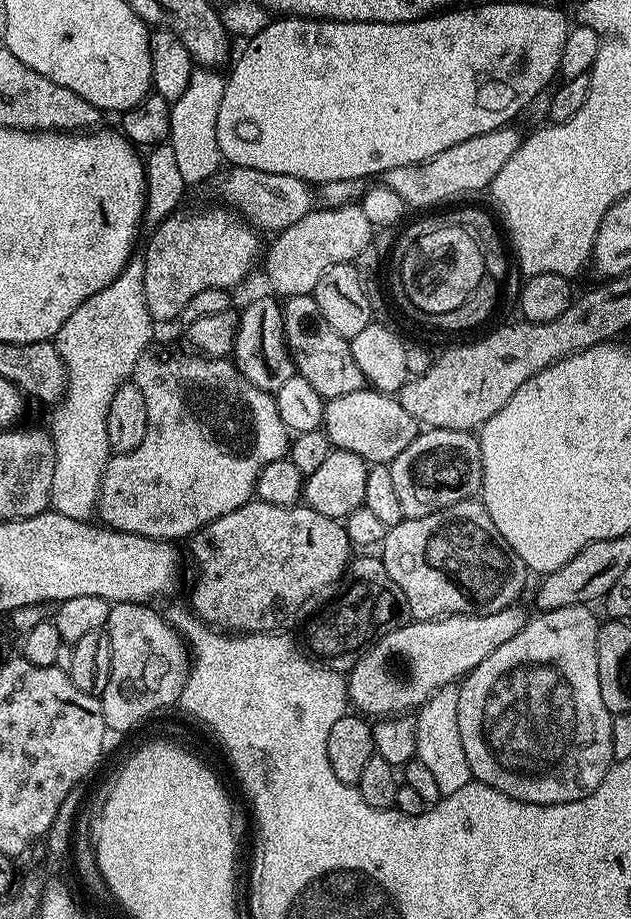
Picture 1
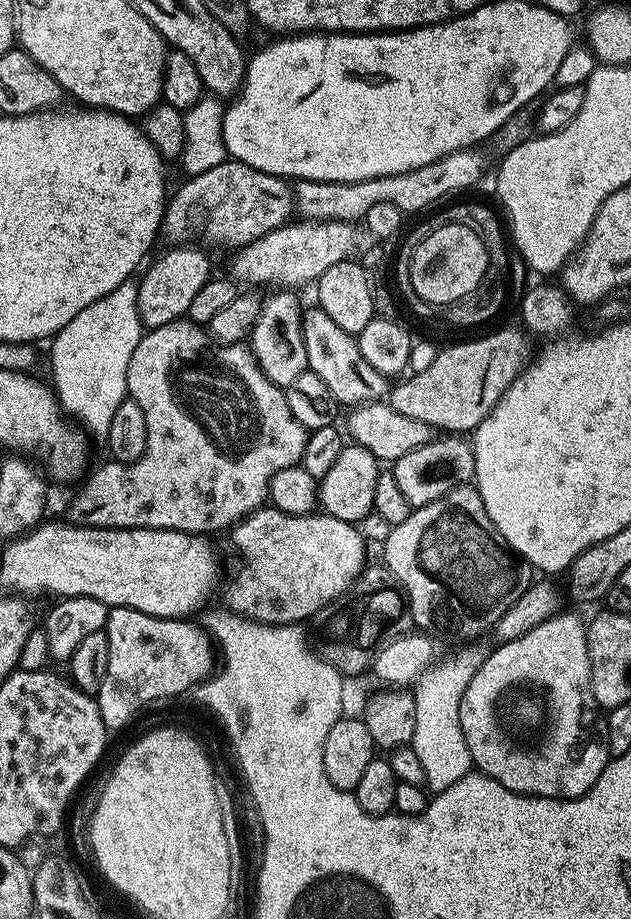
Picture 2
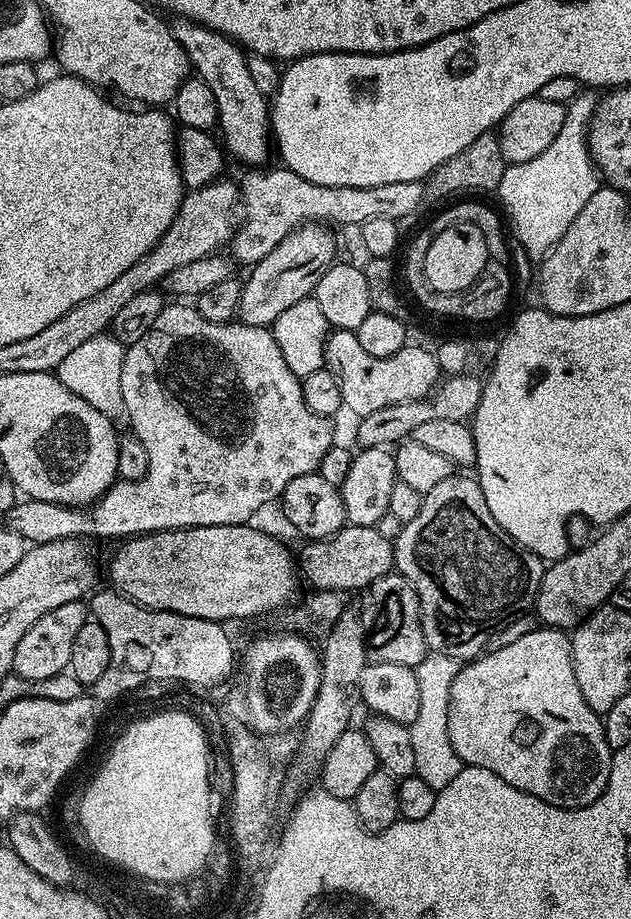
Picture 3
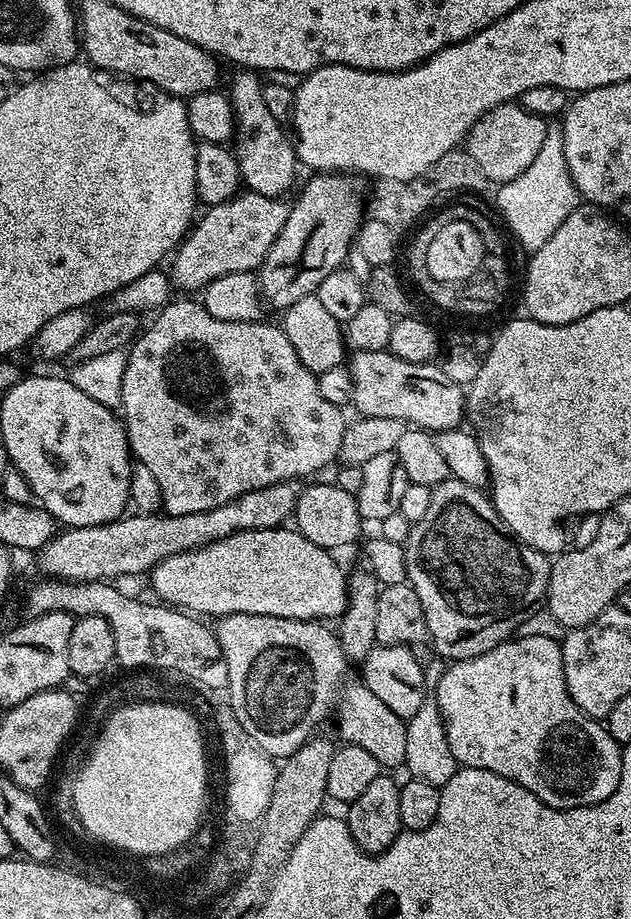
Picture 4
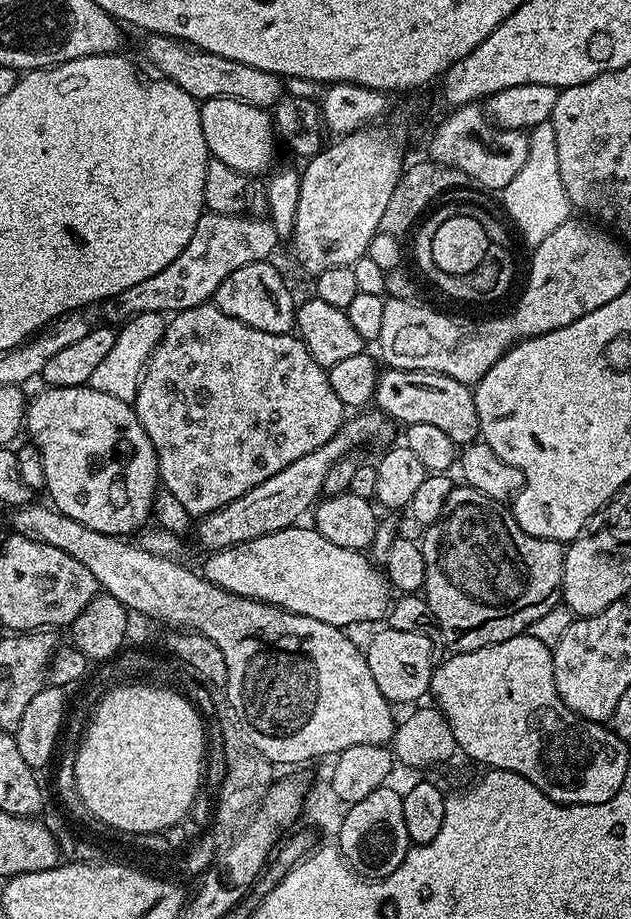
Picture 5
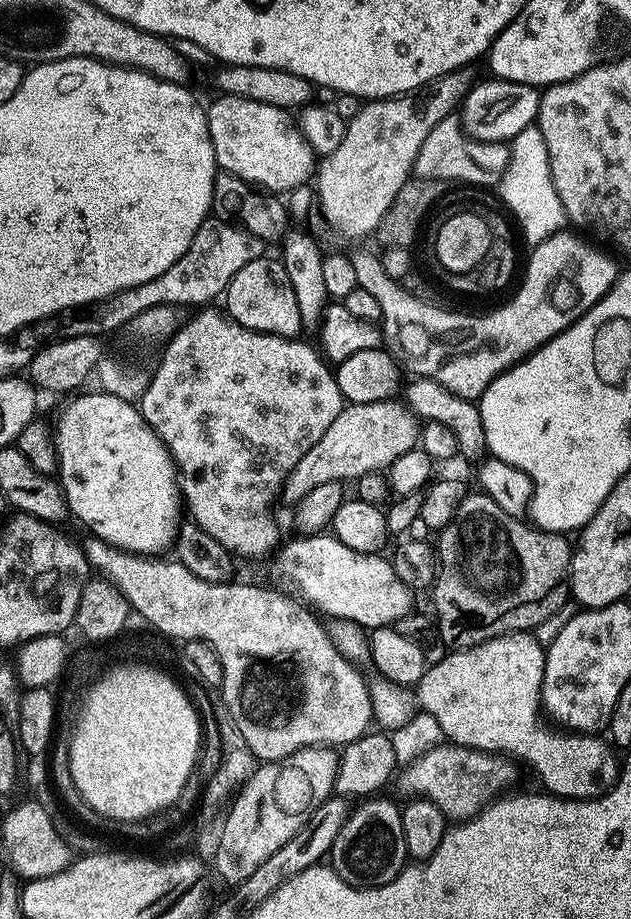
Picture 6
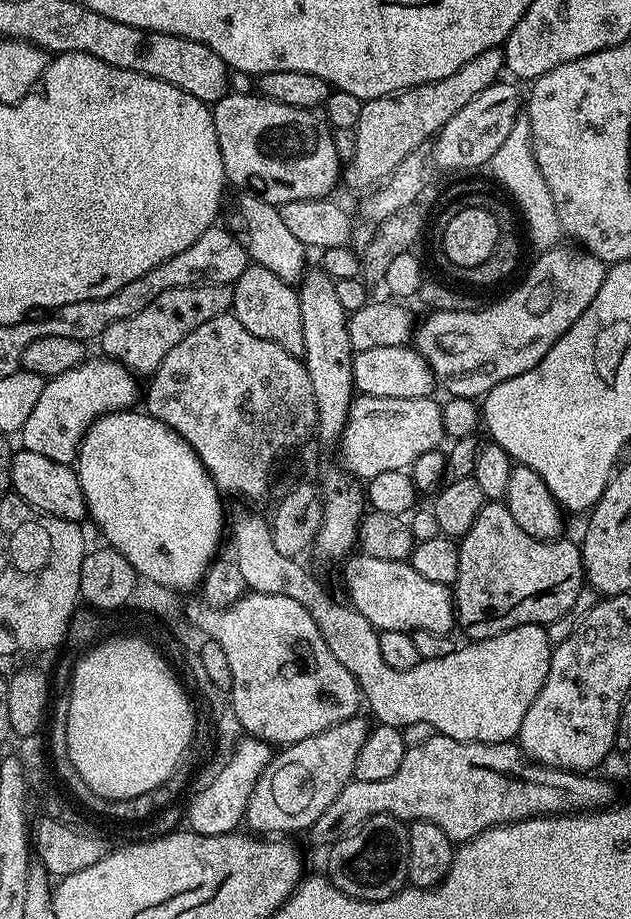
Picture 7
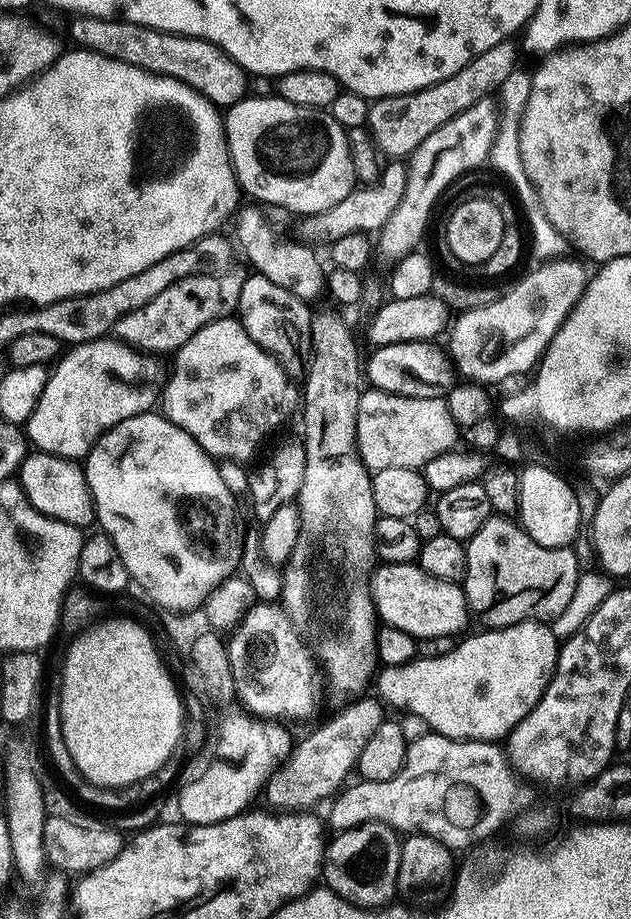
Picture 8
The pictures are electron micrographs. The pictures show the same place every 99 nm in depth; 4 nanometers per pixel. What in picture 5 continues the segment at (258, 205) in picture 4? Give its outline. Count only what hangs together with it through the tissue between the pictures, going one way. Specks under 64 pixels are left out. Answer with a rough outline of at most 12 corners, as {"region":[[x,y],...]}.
{"region":[[201,216],[166,270],[103,301],[116,326],[209,303],[269,259],[272,221]]}

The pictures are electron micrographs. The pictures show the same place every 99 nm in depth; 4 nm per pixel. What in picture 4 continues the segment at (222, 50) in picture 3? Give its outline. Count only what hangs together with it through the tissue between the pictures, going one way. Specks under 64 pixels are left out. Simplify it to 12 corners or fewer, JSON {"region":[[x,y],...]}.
{"region":[[236,70],[236,117],[243,187],[287,197],[298,169],[293,137],[269,113],[261,77]]}

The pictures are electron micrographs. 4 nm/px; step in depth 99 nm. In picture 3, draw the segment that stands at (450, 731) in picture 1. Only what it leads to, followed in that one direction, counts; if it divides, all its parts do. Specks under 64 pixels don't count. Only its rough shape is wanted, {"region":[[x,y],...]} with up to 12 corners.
{"region":[[434,652],[414,670],[418,718],[408,728],[416,775],[437,790],[458,778],[450,746],[461,661]]}

